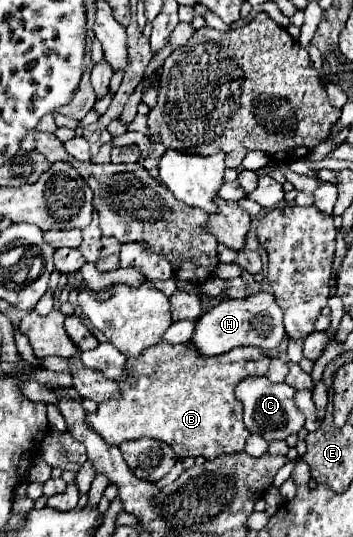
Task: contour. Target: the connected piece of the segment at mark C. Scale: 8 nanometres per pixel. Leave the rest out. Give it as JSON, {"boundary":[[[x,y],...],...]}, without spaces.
{"boundary":[[[251,376],[237,384],[235,394],[239,396],[239,402],[243,404],[243,408],[245,410],[249,408],[249,414],[245,414],[245,418],[243,418],[245,426],[253,434],[263,436],[267,442],[269,440],[285,440],[289,434],[297,434],[303,428],[305,418],[293,404],[295,388],[291,388],[289,384],[275,384],[275,382],[267,380],[265,376]]]}

